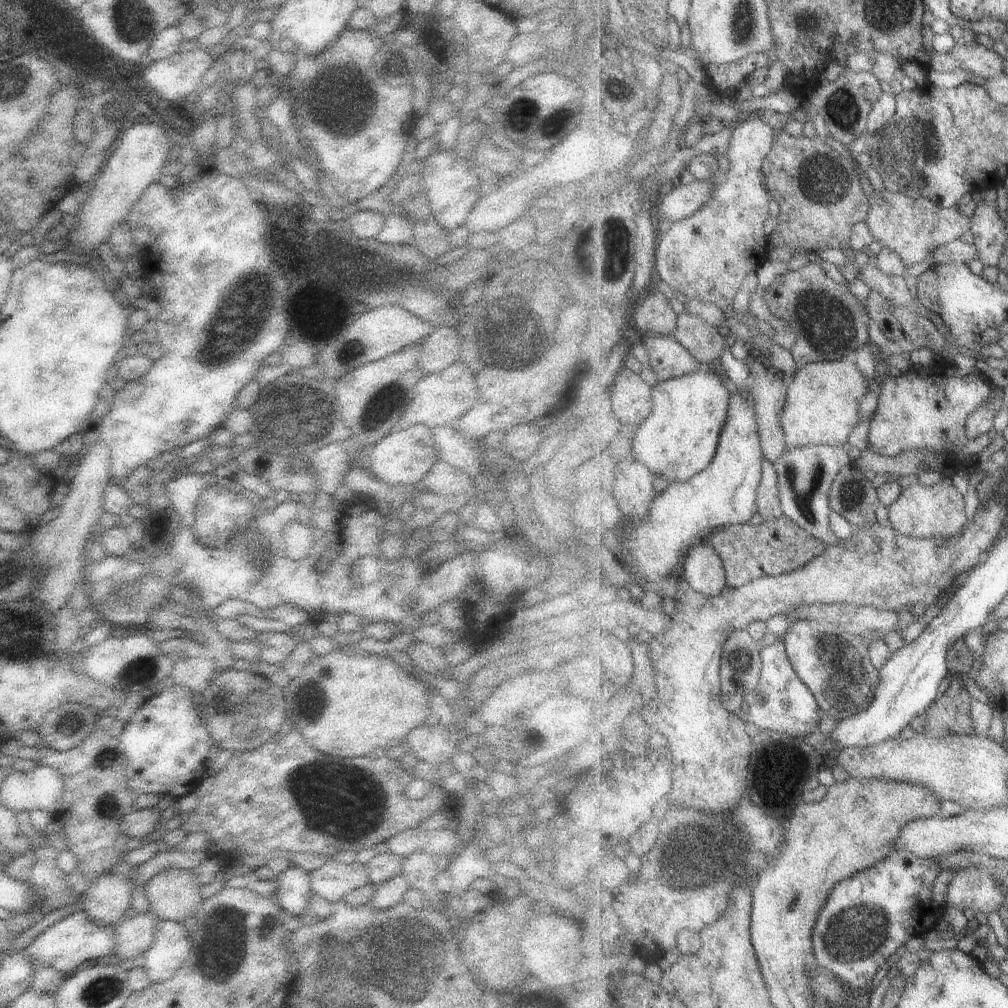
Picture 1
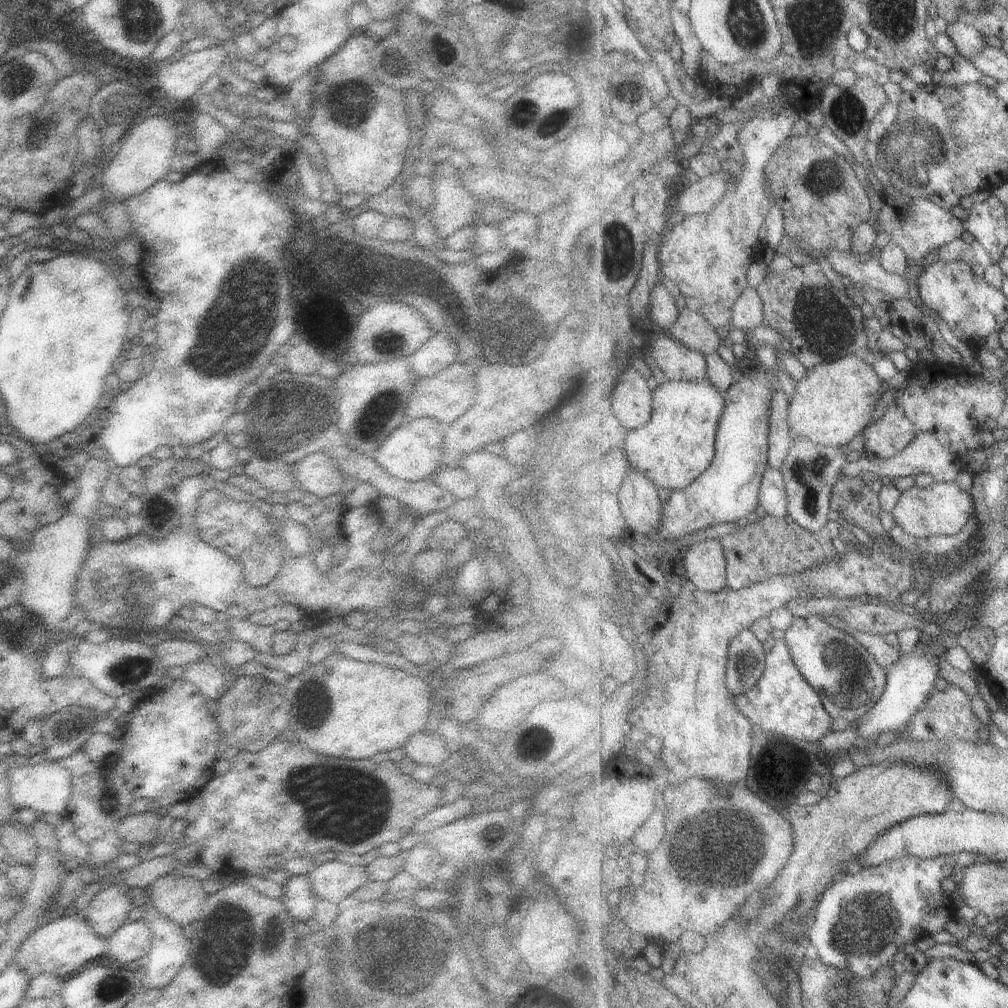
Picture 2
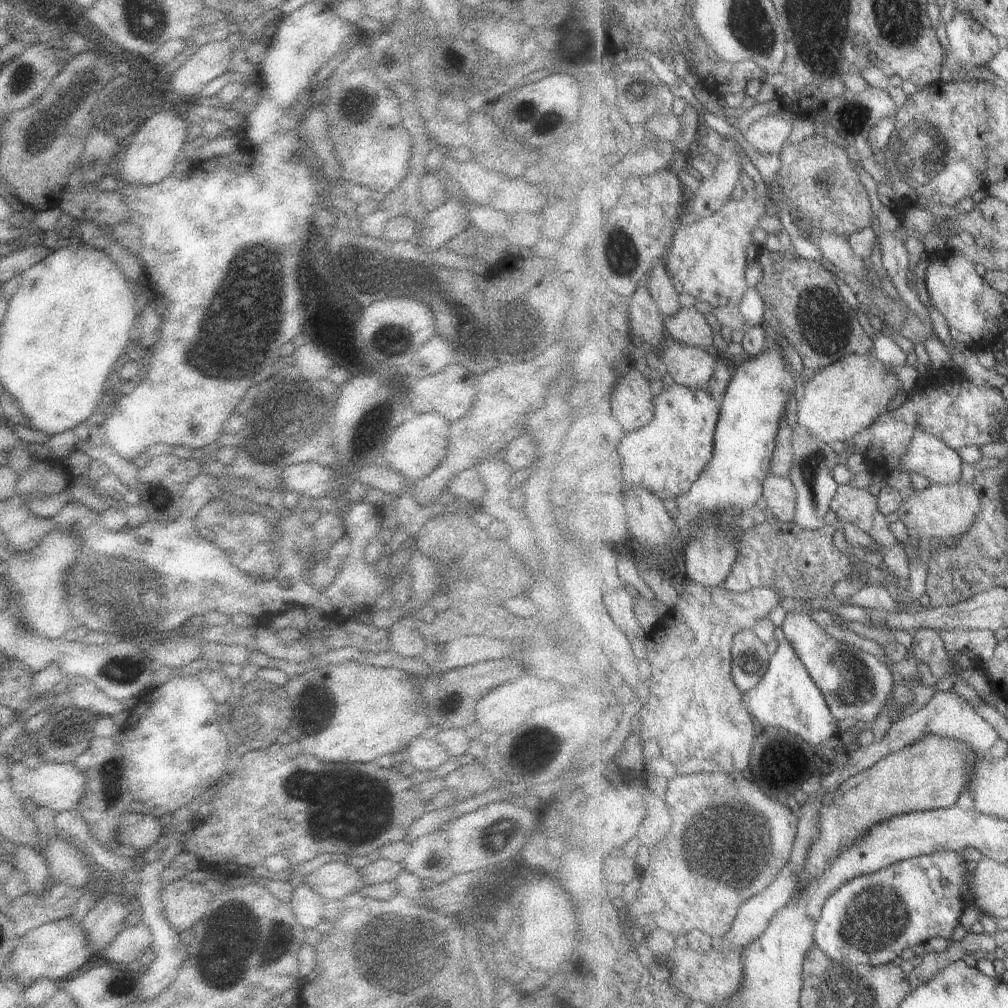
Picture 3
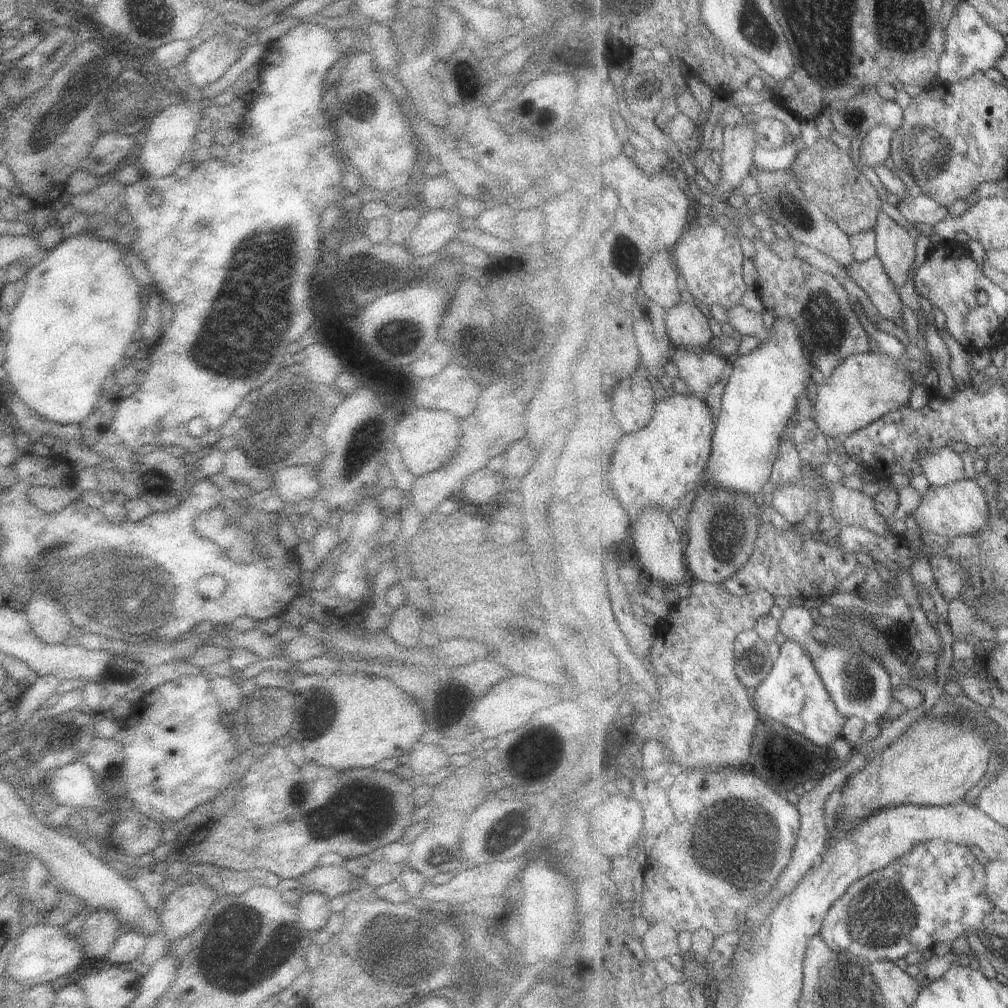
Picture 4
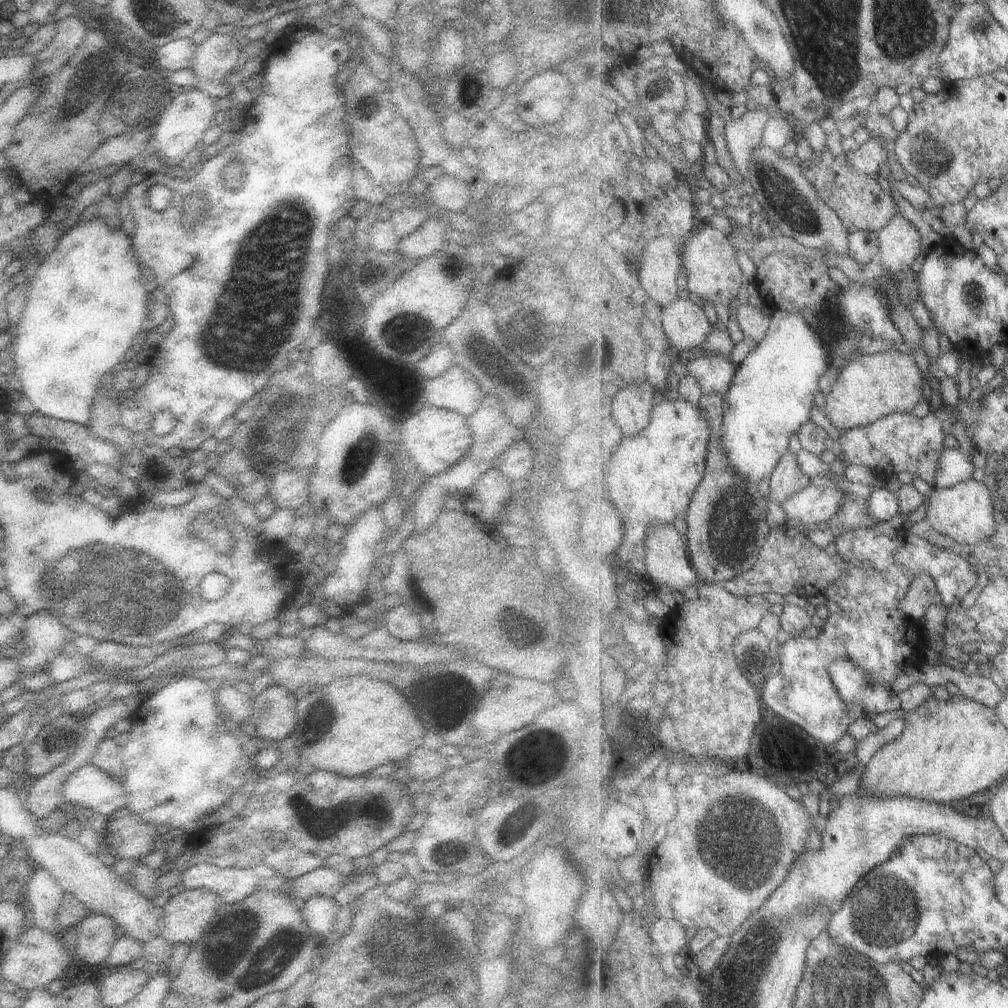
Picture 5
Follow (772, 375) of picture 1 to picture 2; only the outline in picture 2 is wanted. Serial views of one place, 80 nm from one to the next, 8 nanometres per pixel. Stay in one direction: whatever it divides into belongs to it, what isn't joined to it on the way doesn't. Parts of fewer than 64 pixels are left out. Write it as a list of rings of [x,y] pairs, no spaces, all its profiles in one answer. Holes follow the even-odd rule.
[[[777,390],[773,395],[770,416],[770,443],[769,466],[781,470],[784,460],[787,458],[794,438],[788,423],[788,408],[790,402],[785,392]]]

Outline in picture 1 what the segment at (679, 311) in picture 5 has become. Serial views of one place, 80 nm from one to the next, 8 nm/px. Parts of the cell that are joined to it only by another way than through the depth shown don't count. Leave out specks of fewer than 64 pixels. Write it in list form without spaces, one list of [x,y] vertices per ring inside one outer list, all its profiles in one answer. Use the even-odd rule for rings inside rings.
[[[685,310],[678,316],[678,325],[672,335],[703,364],[713,364],[721,358],[723,350],[728,348],[725,336],[721,335],[716,326],[705,322],[699,315]]]

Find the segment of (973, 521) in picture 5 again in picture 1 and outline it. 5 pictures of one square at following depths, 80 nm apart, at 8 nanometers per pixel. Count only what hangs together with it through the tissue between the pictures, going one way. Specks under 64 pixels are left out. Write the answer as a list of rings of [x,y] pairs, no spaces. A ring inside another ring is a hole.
[[[949,479],[931,486],[917,482],[903,489],[899,498],[888,508],[888,520],[897,532],[904,535],[918,539],[951,538],[967,526],[966,500]]]

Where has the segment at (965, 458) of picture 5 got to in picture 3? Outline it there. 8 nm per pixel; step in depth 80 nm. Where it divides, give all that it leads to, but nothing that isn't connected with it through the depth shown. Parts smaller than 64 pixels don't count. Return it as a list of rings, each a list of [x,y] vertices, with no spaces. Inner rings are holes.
[[[917,429],[917,434],[913,438],[912,448],[900,458],[896,473],[905,472],[909,476],[919,473],[930,478],[933,485],[951,484],[960,480],[961,468],[963,468],[963,460],[959,452],[947,446],[939,437],[922,429]]]

